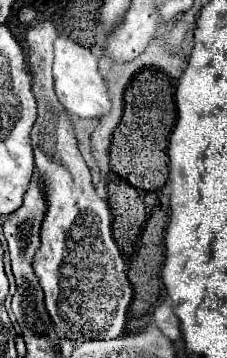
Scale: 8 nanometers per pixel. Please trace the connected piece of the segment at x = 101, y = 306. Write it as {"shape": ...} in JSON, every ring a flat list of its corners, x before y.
{"shape":[[51,22,35,24,27,34,29,70,39,110,31,140,35,148,35,168,49,194,49,210,41,226,41,246,35,254,33,270,45,292,45,308,55,328,67,340,87,342,119,338,125,334,127,308,133,290,125,274,125,262,113,238,109,204,97,196,89,168,77,150,73,126,53,92,51,64,55,38,57,30]]}

